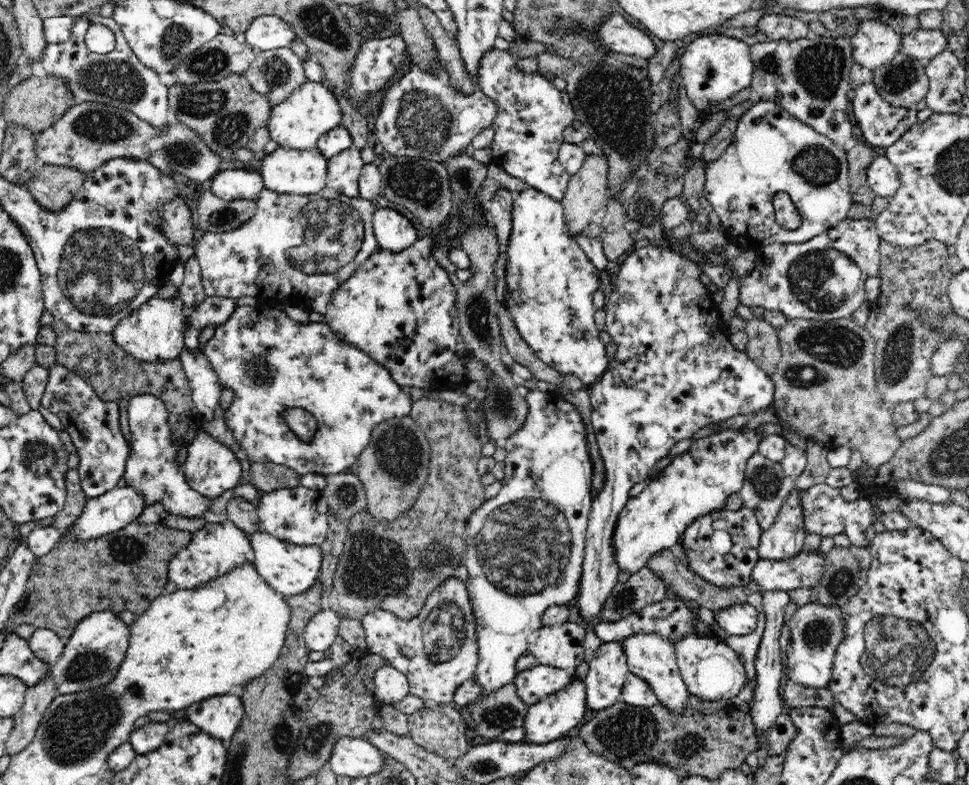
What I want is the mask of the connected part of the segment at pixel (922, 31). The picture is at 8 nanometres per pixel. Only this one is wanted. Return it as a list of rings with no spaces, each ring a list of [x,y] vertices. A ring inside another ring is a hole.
[[[918,28],[902,35],[900,52],[918,60],[929,61],[947,49],[947,39],[941,29]]]

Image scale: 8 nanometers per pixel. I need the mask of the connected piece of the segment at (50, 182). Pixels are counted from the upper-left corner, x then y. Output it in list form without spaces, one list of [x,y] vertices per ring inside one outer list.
[[[38,165],[37,175],[25,187],[42,208],[58,212],[70,204],[84,182],[86,178],[74,168]]]

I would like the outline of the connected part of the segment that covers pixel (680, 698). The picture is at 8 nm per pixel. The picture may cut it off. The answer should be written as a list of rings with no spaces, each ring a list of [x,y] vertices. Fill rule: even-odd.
[[[654,632],[632,634],[623,638],[621,642],[622,649],[626,653],[629,672],[642,677],[652,687],[658,702],[664,703],[677,716],[678,714],[684,714],[683,710],[689,705],[688,696],[690,694],[677,666],[675,644]]]

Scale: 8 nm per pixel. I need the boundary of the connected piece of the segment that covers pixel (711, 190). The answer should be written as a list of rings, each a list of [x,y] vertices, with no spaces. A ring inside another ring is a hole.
[[[756,99],[752,108],[748,110],[747,113],[744,113],[743,116],[738,119],[738,126],[736,126],[736,136],[734,136],[733,142],[726,148],[726,151],[721,154],[721,156],[714,162],[705,163],[706,169],[706,183],[703,189],[703,196],[705,196],[712,205],[714,212],[719,215],[721,220],[722,229],[725,234],[728,236],[731,242],[738,245],[742,251],[756,250],[760,251],[763,247],[766,247],[768,244],[778,243],[778,244],[798,244],[803,243],[808,240],[812,240],[822,234],[822,232],[827,232],[829,228],[835,227],[842,220],[848,219],[848,212],[850,212],[850,206],[855,202],[852,200],[849,186],[849,163],[846,158],[846,150],[835,144],[828,136],[823,136],[818,132],[814,131],[814,128],[811,128],[809,124],[797,120],[794,116],[791,116],[782,106],[774,104],[768,101],[761,101]],[[778,192],[788,193],[792,202],[796,205],[796,209],[800,212],[800,217],[802,217],[802,224],[800,228],[796,230],[786,230],[783,229],[777,222],[774,214],[774,205],[772,205],[772,200]]]

